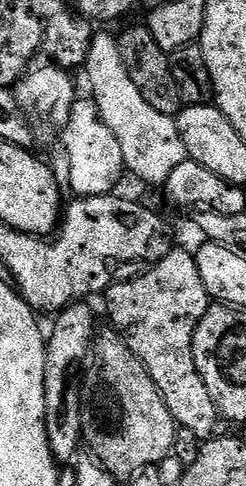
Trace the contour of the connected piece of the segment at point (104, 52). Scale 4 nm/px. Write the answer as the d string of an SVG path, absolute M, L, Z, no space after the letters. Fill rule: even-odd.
M94 34L83 64L84 71L89 78L89 87L93 90L91 98L97 103L98 113L119 139L125 162L124 170L145 183L165 184L167 177L171 177L171 172L183 165L187 157L183 137L179 137L176 118L151 109L151 105L143 101L143 93L135 89L135 84L127 73L127 65L123 65L117 40L112 34Z

